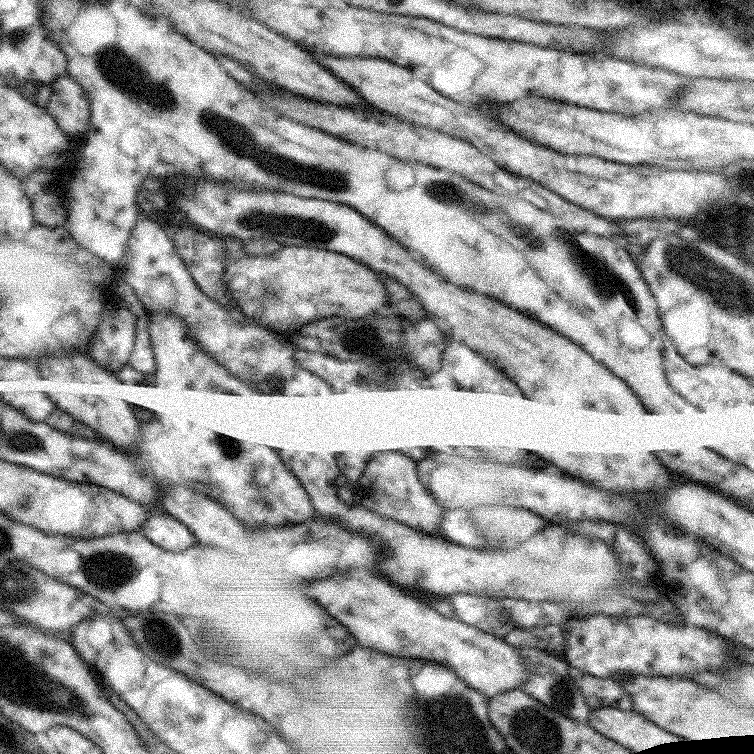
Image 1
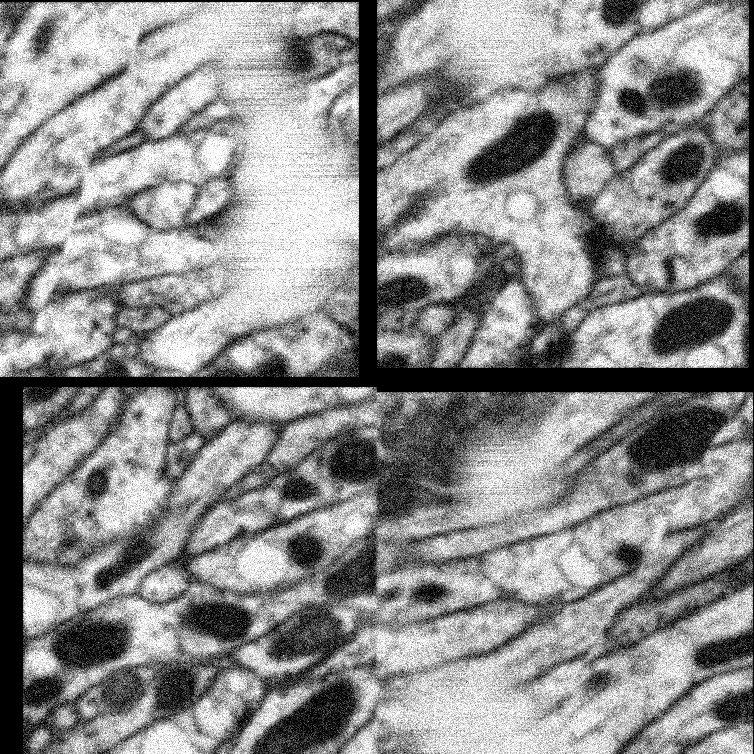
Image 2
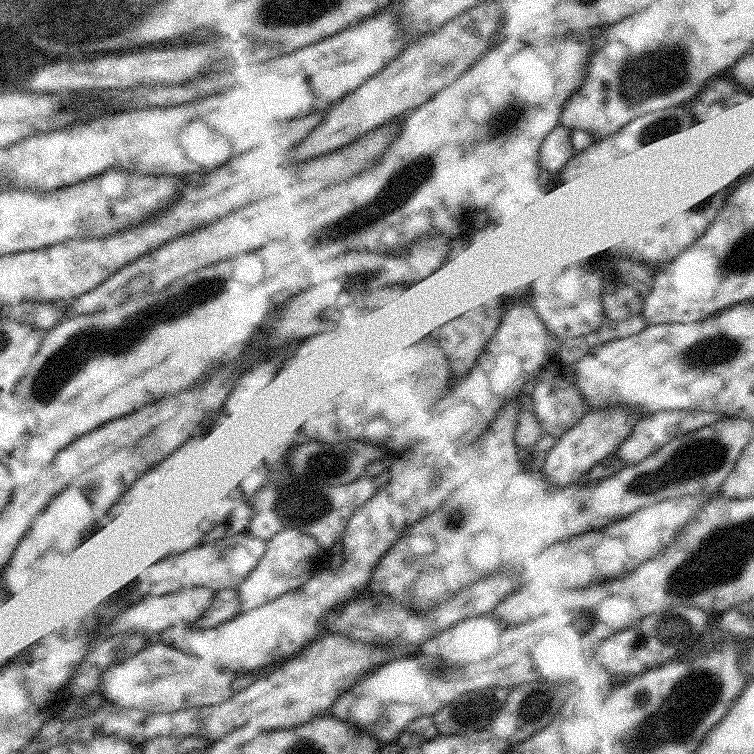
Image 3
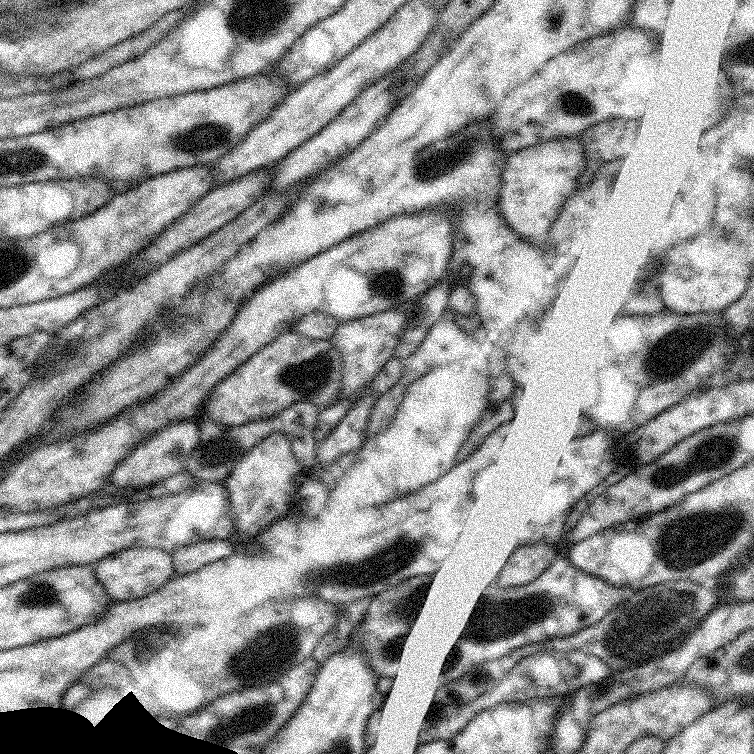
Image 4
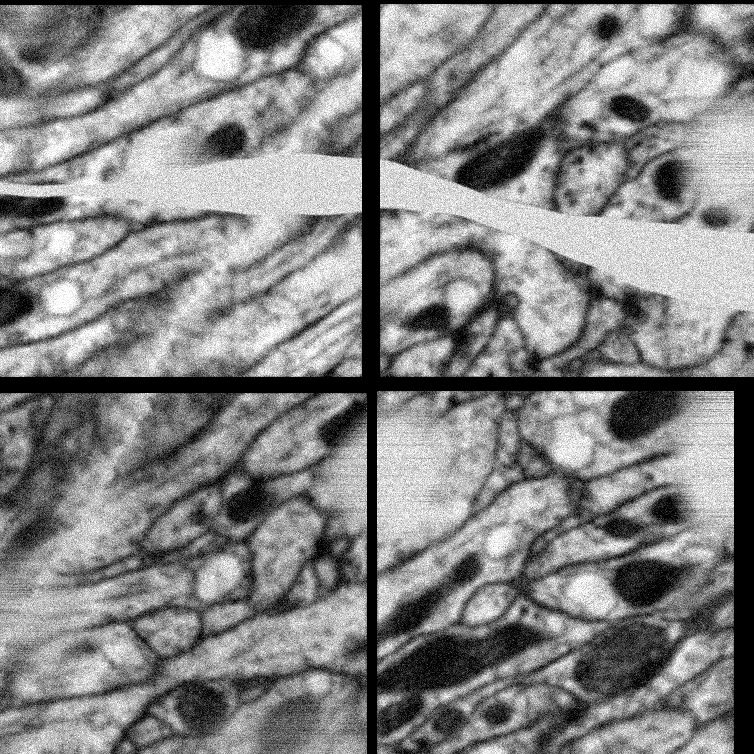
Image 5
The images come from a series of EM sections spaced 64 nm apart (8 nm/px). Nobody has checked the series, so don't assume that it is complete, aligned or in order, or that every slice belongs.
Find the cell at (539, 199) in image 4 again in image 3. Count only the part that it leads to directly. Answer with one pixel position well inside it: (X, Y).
(556, 151)

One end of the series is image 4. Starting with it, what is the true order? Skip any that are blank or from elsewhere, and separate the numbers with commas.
4, 5, 2, 1, 3

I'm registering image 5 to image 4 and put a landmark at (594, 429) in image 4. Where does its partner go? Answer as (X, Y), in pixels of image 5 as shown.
(549, 474)

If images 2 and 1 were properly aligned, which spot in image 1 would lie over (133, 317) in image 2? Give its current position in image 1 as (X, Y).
(543, 636)

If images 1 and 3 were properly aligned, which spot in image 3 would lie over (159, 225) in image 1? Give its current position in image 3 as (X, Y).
(502, 310)

